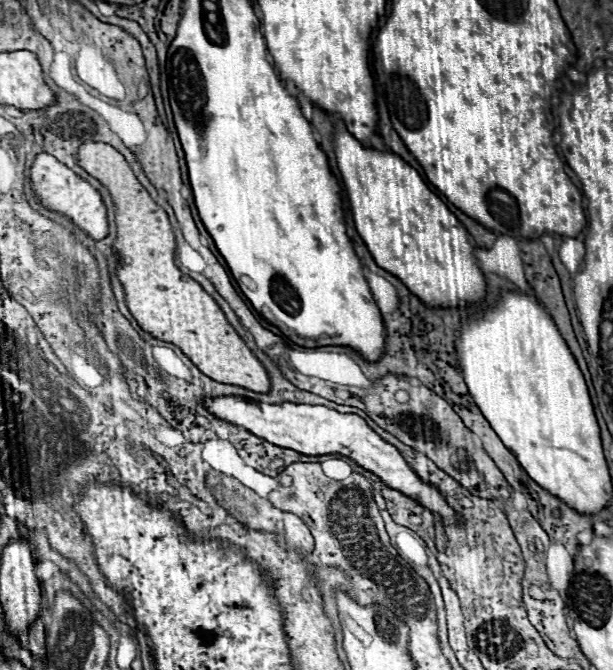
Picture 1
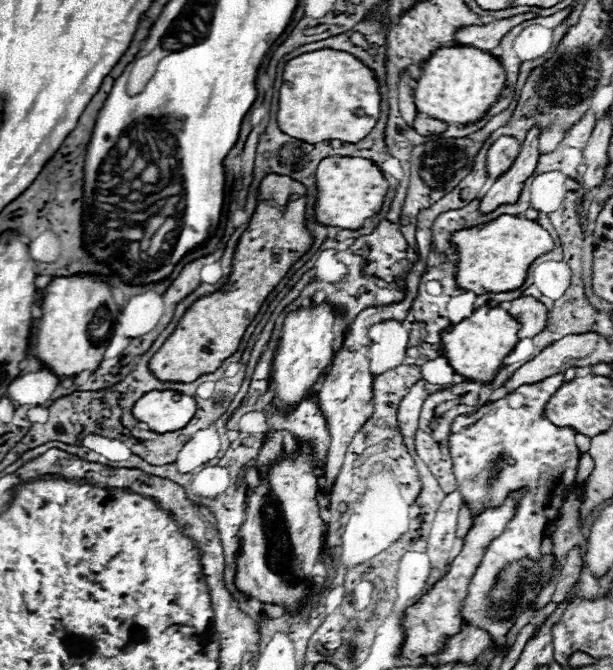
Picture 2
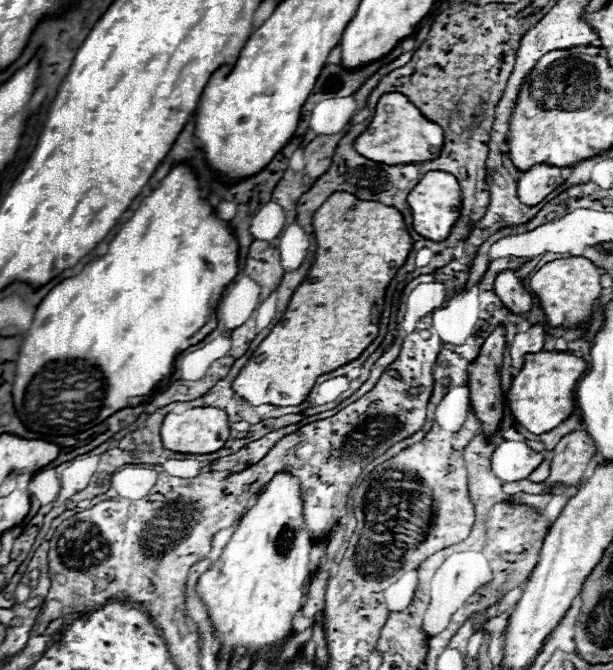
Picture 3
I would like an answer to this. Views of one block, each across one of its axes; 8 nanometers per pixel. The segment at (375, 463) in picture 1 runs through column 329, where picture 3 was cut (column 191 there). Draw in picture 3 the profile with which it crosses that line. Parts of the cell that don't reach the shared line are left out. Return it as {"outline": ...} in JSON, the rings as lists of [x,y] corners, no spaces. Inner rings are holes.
{"outline":[[[190,408],[182,414],[166,414],[160,426],[162,444],[180,454],[212,454],[220,450],[230,438],[230,422],[228,416],[218,408]]]}

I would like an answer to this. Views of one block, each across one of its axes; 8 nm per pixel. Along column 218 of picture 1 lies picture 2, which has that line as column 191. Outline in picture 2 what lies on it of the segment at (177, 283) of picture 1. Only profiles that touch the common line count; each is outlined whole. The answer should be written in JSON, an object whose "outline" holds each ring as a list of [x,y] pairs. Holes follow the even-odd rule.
{"outline":[[[268,174],[262,180],[256,212],[238,242],[228,282],[220,292],[204,296],[188,308],[174,334],[150,360],[156,378],[164,378],[164,382],[194,382],[202,374],[218,370],[238,350],[246,328],[268,294],[314,244],[306,228],[306,200],[306,186],[294,178]]]}

